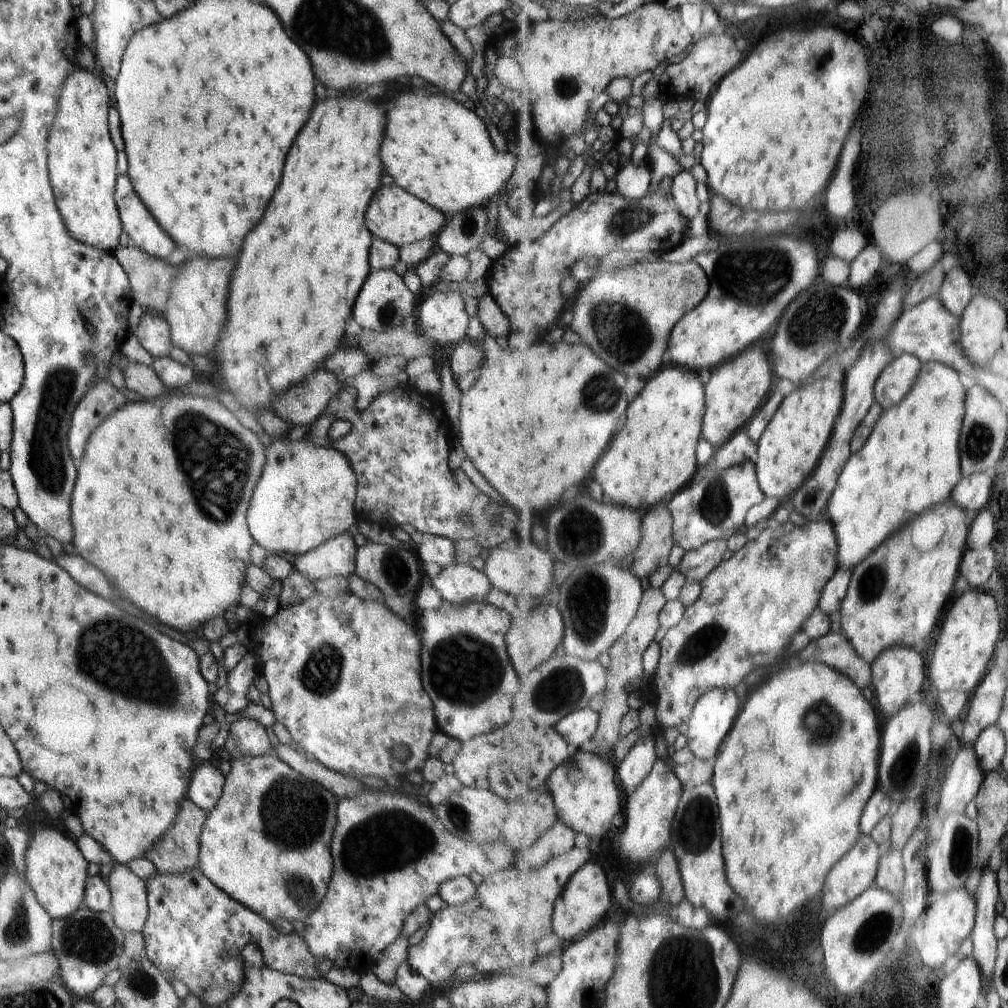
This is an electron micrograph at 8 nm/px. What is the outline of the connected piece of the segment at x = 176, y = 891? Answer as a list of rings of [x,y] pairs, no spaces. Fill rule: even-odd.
[[[198,867],[182,874],[157,872],[145,884],[149,913],[140,932],[144,936],[144,954],[162,974],[170,972],[175,979],[184,982],[188,994],[198,998],[204,1006],[220,1006],[240,990],[244,982],[240,952],[250,944],[260,948],[264,964],[272,970],[314,980],[324,977],[299,934],[288,928],[277,929],[266,918],[232,900]],[[225,948],[231,950],[227,957],[221,954]]]

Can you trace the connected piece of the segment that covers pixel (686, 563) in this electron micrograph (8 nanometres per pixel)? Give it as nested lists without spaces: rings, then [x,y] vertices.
[[[728,540],[712,541],[697,551],[687,551],[676,567],[691,582],[703,583],[724,562]]]

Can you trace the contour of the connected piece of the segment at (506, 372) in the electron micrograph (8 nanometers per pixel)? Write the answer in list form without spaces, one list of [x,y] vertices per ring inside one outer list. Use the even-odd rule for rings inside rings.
[[[486,336],[482,340],[481,347],[484,349],[485,359],[482,363],[482,372],[480,378],[468,388],[468,390],[461,391],[460,398],[460,426],[459,431],[461,445],[466,452],[466,457],[474,464],[474,468],[488,480],[488,484],[496,491],[500,490],[500,494],[504,498],[500,498],[506,504],[506,500],[512,504],[512,509],[518,510],[546,510],[546,508],[554,508],[556,504],[560,504],[560,500],[564,498],[566,490],[574,484],[582,484],[584,480],[590,478],[590,474],[594,472],[594,468],[598,466],[600,458],[608,452],[616,430],[618,430],[618,422],[622,416],[626,416],[628,412],[628,394],[626,394],[626,382],[628,382],[628,375],[610,368],[602,358],[598,358],[598,354],[586,346],[586,344],[568,344],[568,342],[560,342],[560,344],[536,344],[536,346],[524,346],[524,348],[506,348],[506,346],[514,346],[512,341],[499,341],[493,337]]]

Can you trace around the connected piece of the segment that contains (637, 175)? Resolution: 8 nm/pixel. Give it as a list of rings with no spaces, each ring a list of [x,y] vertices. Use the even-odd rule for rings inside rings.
[[[636,159],[620,168],[617,176],[618,192],[630,200],[640,200],[648,196],[650,186],[653,186],[653,169],[648,160]]]

